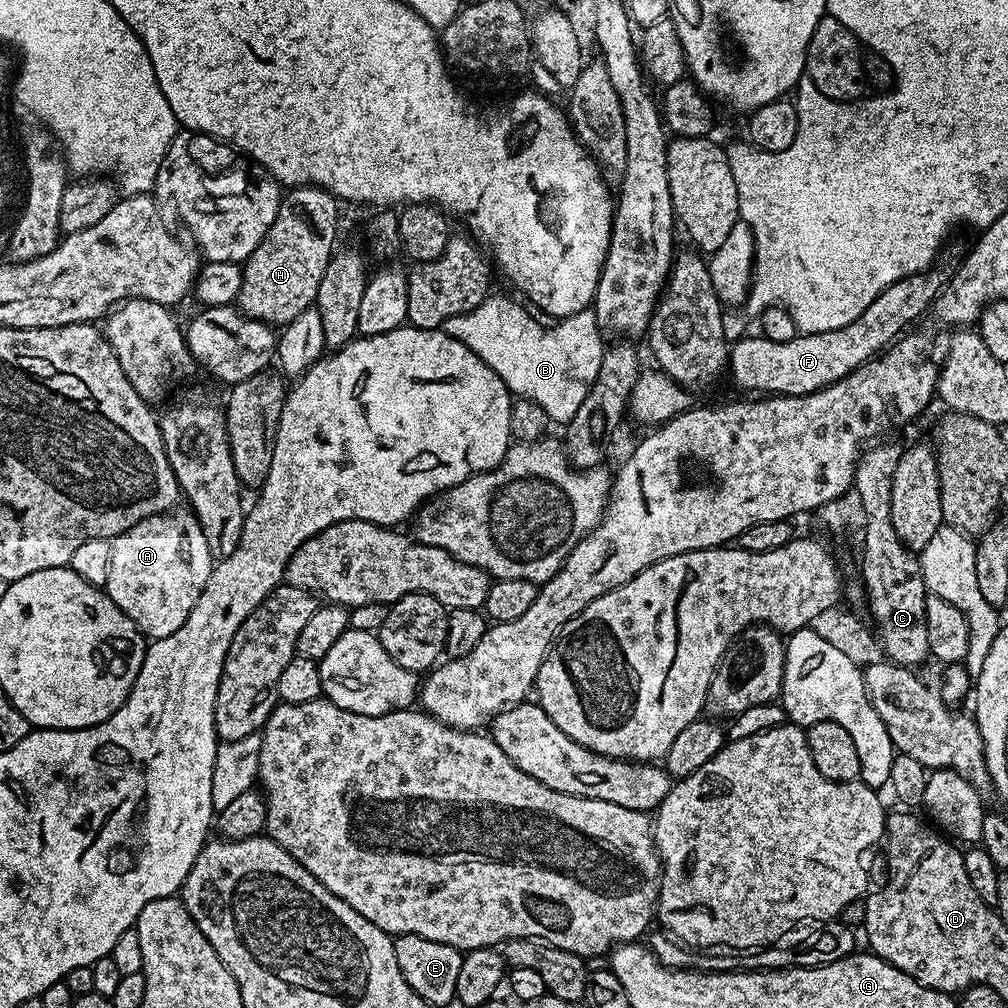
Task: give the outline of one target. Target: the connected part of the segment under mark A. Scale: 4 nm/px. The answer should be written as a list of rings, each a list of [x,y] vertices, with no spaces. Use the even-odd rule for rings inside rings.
[[[191,510],[180,511],[146,518],[111,539],[108,597],[152,640],[174,634],[190,618],[190,610],[194,610],[194,602],[212,573],[214,557],[198,518]]]

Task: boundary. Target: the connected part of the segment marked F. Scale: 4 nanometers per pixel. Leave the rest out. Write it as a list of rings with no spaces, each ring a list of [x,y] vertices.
[[[929,271],[919,272],[892,283],[878,298],[870,302],[870,306],[854,322],[838,330],[822,331],[814,335],[801,333],[788,337],[787,340],[772,340],[757,334],[737,343],[735,341],[729,349],[728,374],[731,374],[736,385],[746,390],[758,390],[760,392],[757,393],[760,394],[781,396],[805,396],[806,393],[817,392],[826,385],[840,381],[866,361],[879,355],[907,329],[906,326],[918,319],[927,309],[931,309],[937,298],[938,289],[930,277]]]

